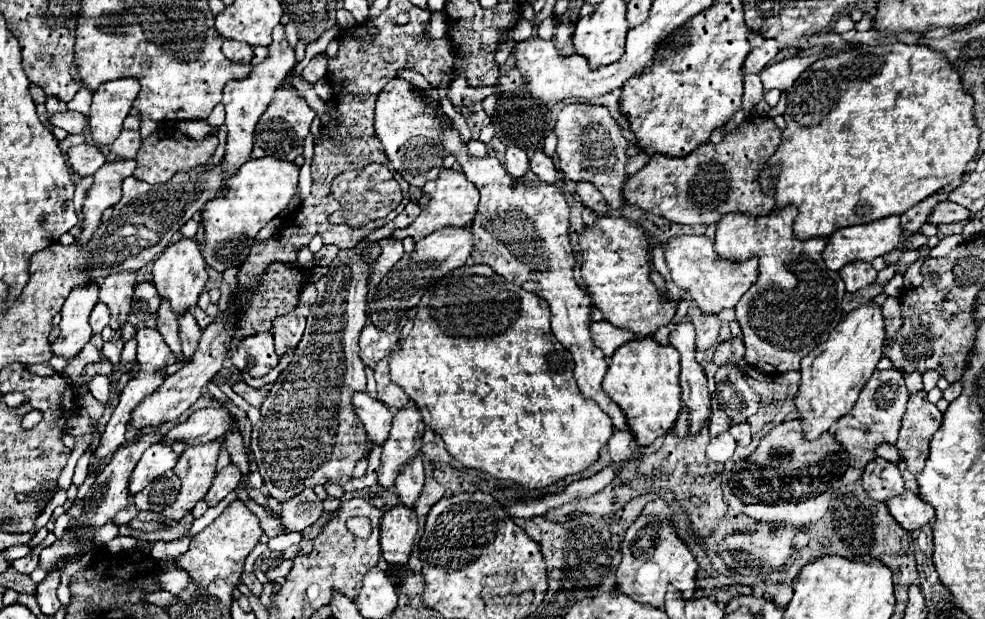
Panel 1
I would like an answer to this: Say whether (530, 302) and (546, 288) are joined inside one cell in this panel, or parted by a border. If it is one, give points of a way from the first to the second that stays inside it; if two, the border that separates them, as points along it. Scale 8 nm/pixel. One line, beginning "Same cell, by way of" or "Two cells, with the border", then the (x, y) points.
Two cells, with the border (511, 283), (518, 285), (518, 287), (523, 287), (526, 291), (536, 293), (536, 295), (545, 299), (550, 308), (551, 321)

